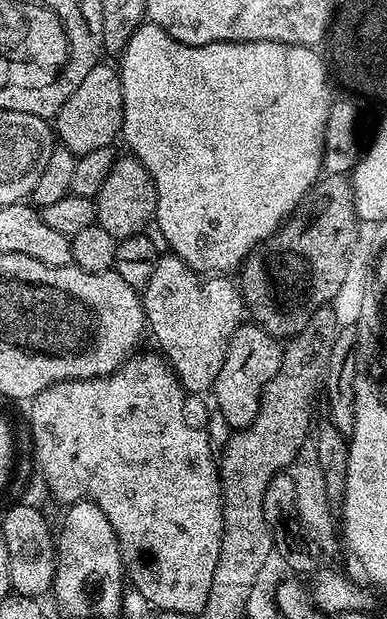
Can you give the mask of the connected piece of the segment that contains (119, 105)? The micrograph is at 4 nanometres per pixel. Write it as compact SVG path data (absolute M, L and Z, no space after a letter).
M99 61L83 77L79 89L63 101L63 109L55 116L55 135L60 146L66 147L72 155L86 155L95 149L113 147L121 135L123 121L123 85L121 73L116 66L108 67L105 61Z

